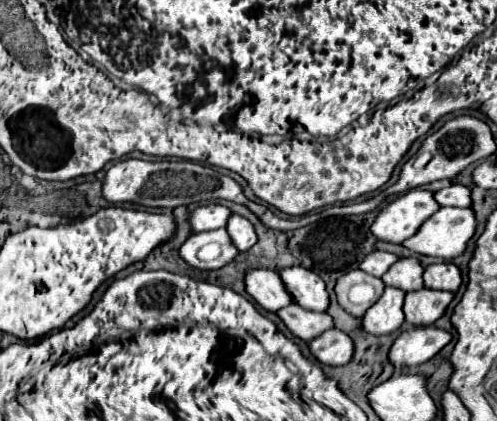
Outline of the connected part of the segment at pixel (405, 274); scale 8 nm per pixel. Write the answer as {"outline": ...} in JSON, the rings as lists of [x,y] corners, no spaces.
{"outline":[[[407,257],[399,259],[391,269],[381,277],[385,285],[399,287],[403,291],[415,291],[423,287],[423,265],[417,257]]]}

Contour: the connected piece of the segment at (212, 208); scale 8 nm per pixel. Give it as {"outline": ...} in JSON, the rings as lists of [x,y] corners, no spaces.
{"outline":[[[205,205],[205,207],[197,207],[195,211],[191,211],[191,229],[195,233],[199,231],[209,231],[209,229],[219,229],[225,227],[227,221],[231,217],[231,209],[225,205]]]}

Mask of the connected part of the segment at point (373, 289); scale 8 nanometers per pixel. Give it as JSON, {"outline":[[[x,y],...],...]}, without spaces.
{"outline":[[[353,269],[337,279],[335,293],[339,305],[347,309],[353,317],[363,317],[363,313],[381,297],[383,281],[379,277],[371,277],[361,269]]]}

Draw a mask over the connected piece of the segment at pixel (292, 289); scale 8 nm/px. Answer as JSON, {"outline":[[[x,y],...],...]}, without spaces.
{"outline":[[[289,267],[279,271],[289,295],[297,305],[309,311],[325,311],[329,307],[329,295],[323,279],[305,267]]]}

